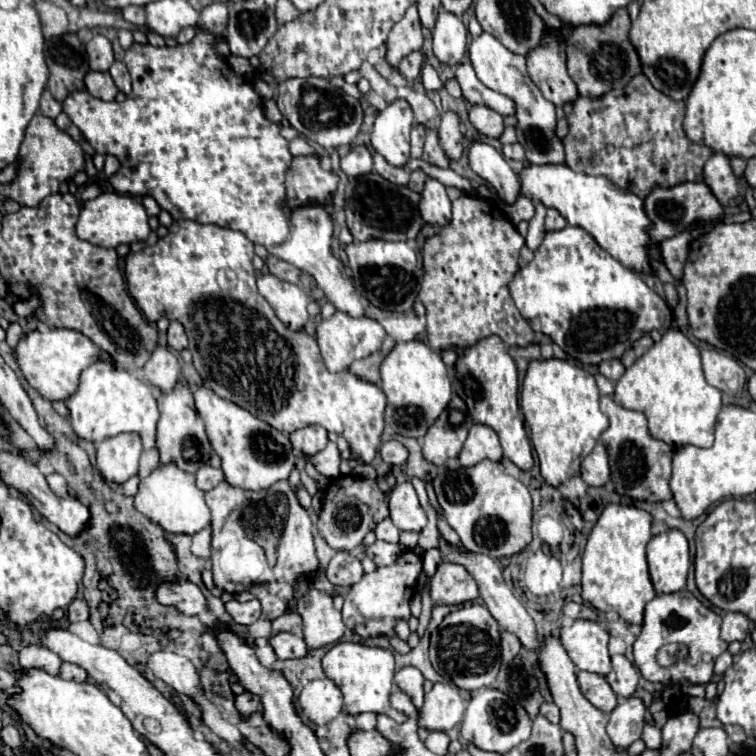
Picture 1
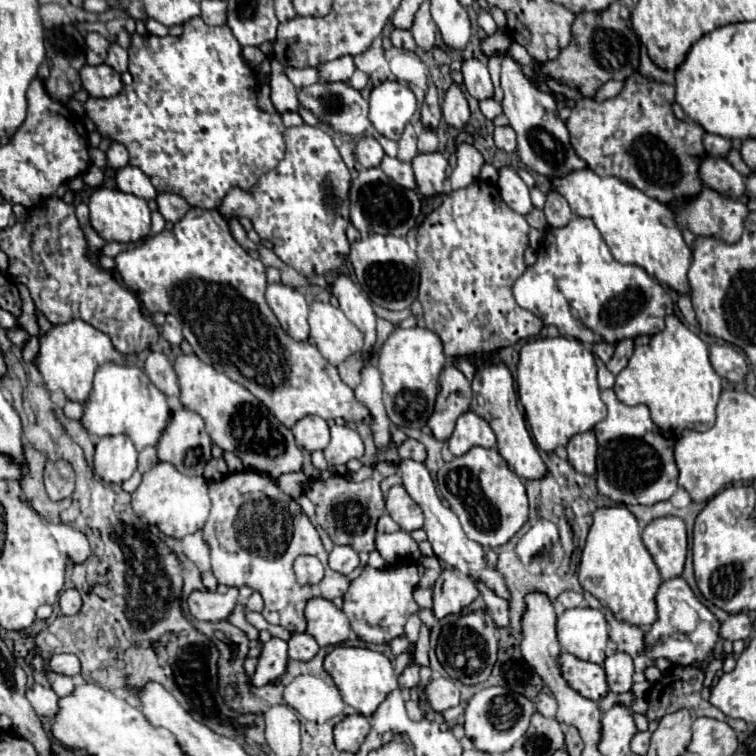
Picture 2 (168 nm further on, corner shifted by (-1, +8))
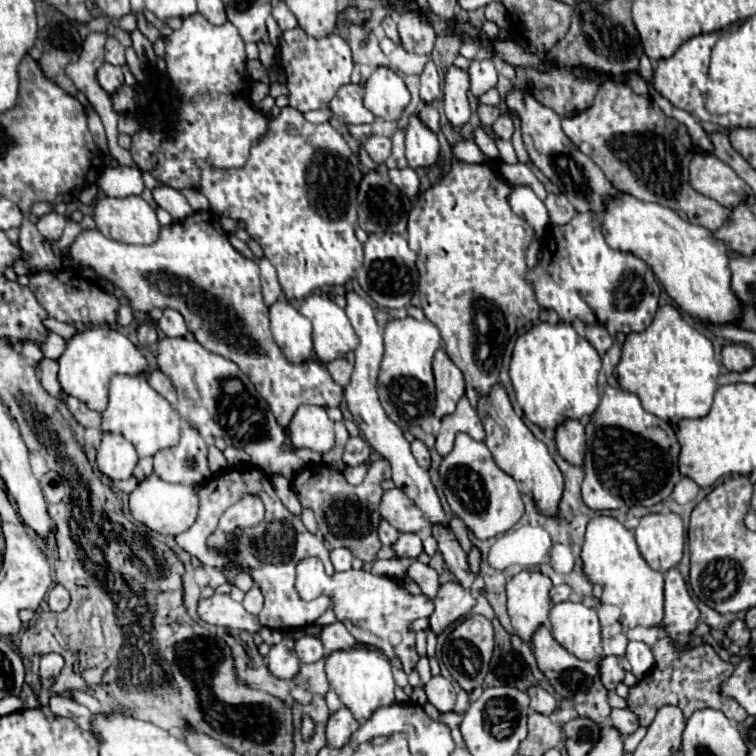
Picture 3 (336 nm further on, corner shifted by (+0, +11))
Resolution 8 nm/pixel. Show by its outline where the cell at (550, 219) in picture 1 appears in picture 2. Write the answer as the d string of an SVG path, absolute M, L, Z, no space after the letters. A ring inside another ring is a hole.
M551 190L547 194L547 202L545 202L543 212L545 212L545 218L551 228L561 228L561 226L569 224L569 220L573 218L573 212L571 212L567 200L555 190Z

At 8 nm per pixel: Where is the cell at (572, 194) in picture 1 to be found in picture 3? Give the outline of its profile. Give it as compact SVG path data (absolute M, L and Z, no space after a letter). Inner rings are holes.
M630 193L608 197L606 209L600 213L600 229L612 249L640 257L690 317L712 323L732 323L740 317L740 301L730 291L730 249L712 231L692 225L668 207L640 201Z

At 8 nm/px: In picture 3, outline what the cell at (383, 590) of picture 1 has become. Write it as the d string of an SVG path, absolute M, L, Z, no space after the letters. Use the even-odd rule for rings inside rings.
M306 557L296 565L296 589L300 597L310 601L318 595L328 595L334 603L334 613L340 623L348 627L348 631L356 637L358 643L368 643L378 647L386 657L398 657L406 673L410 673L418 663L418 653L414 649L414 633L408 625L418 617L430 617L434 611L434 603L428 597L412 595L406 587L386 575L374 575L370 571L344 571L328 577L324 573L324 565L318 557Z

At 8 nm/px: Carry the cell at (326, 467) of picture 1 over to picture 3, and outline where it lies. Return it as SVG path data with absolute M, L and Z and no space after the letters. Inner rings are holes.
M348 437L344 445L344 455L342 455L344 463L350 467L356 467L368 461L368 457L370 457L370 445L362 437Z

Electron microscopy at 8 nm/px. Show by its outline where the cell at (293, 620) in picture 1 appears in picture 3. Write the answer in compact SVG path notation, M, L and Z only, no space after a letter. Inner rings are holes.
M284 637L278 645L270 647L268 669L278 679L292 679L298 673L298 657L294 653L294 639Z

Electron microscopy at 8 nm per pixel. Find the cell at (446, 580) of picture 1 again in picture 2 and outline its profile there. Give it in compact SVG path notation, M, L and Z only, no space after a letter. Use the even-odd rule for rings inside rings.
M443 570L433 588L433 614L439 620L449 614L459 614L477 596L479 590L469 576L459 574L457 570Z

